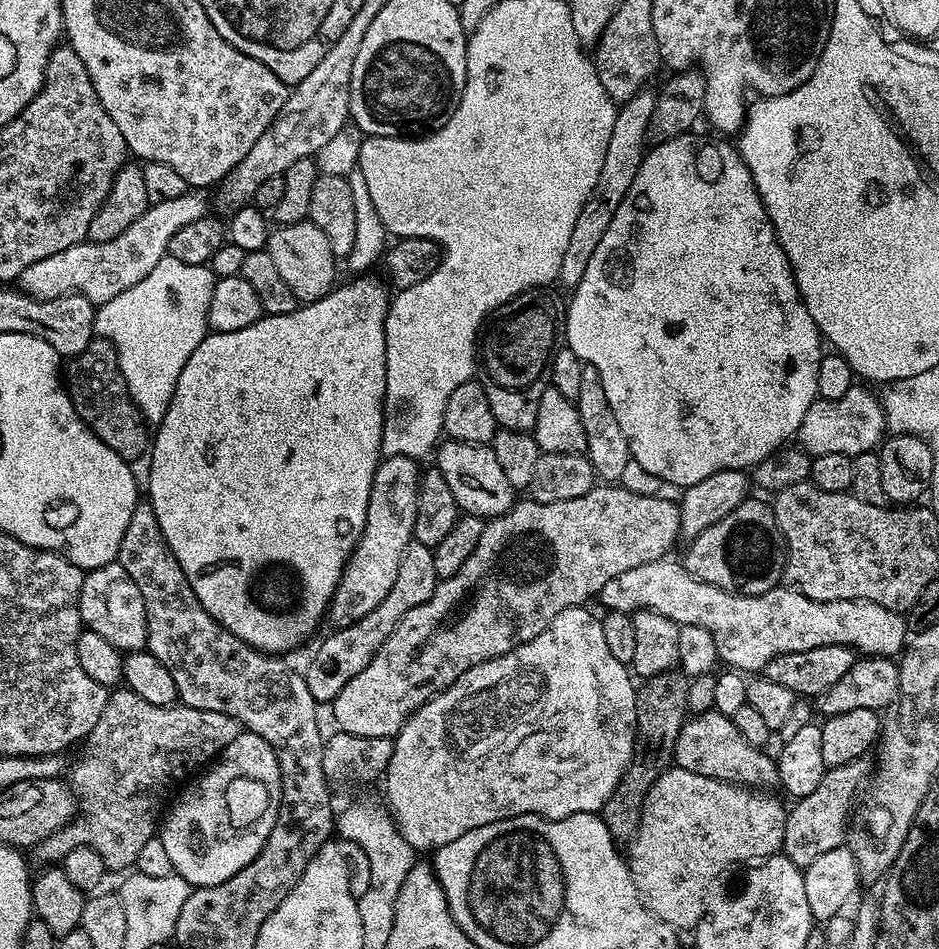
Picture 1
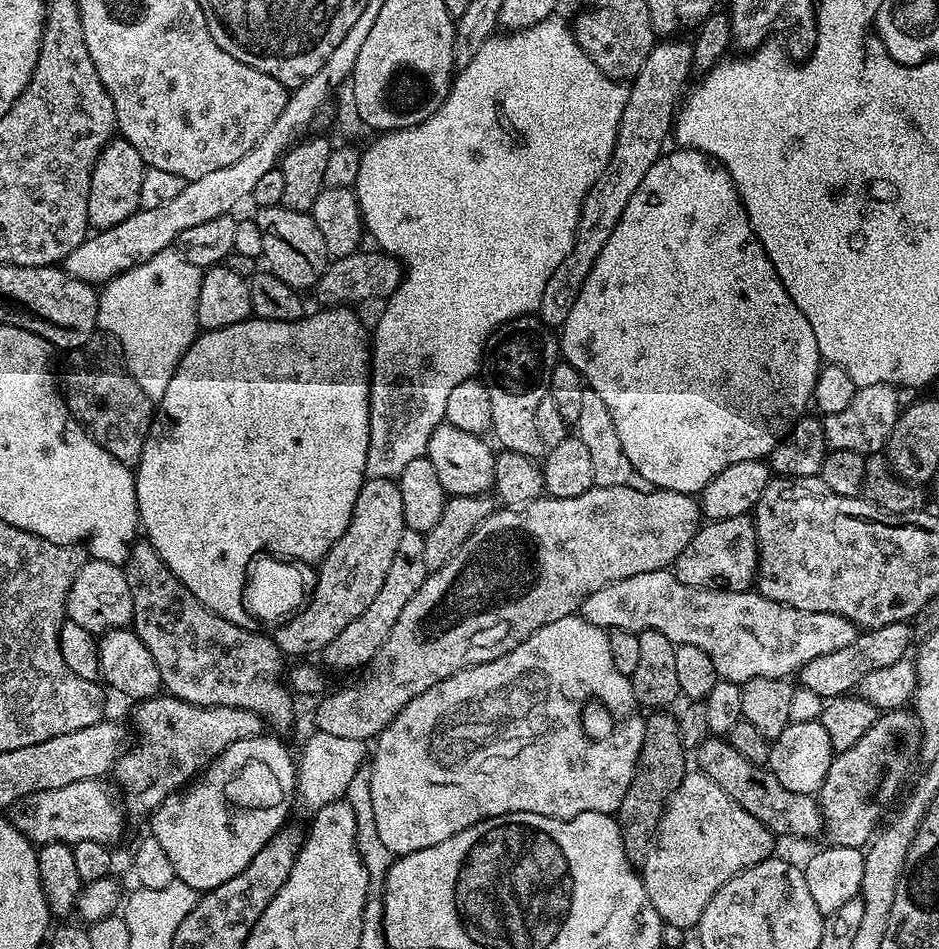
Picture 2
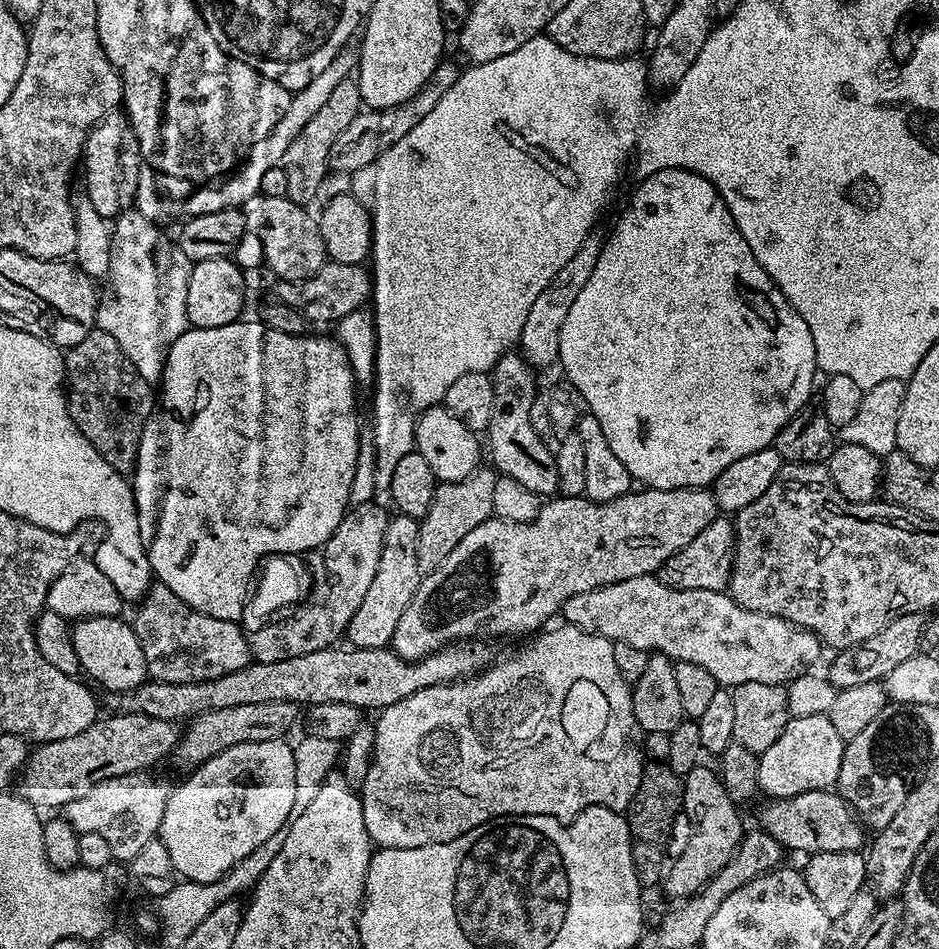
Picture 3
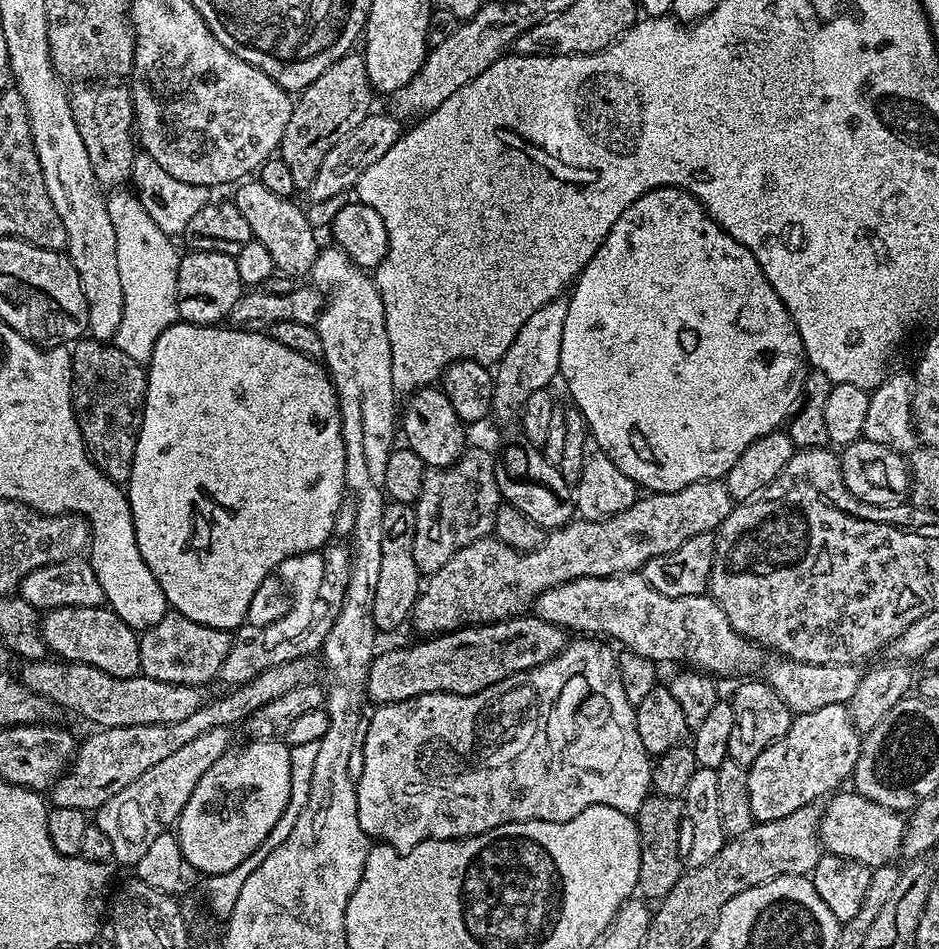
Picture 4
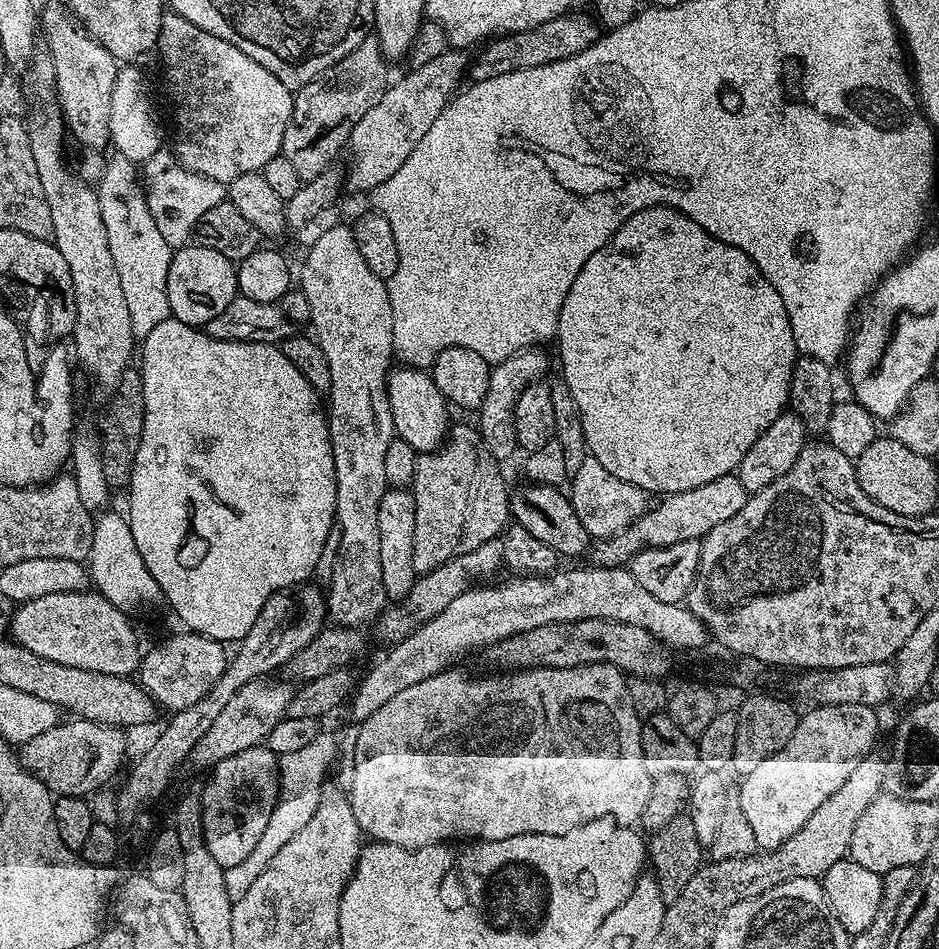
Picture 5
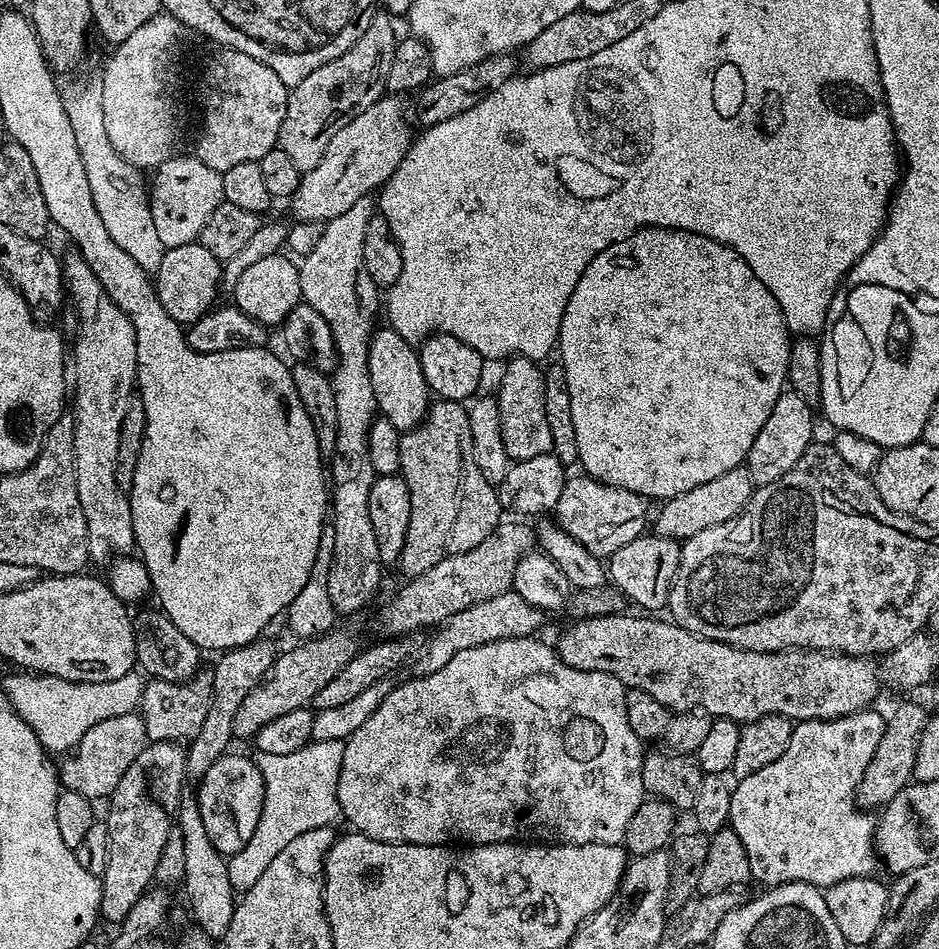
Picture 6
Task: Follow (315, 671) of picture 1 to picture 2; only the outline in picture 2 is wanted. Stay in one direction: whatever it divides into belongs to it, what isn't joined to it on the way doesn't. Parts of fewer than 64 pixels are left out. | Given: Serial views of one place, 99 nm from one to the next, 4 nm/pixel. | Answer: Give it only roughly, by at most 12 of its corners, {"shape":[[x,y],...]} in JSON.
{"shape":[[406,530],[374,602],[324,647],[325,669],[371,664],[428,577]]}

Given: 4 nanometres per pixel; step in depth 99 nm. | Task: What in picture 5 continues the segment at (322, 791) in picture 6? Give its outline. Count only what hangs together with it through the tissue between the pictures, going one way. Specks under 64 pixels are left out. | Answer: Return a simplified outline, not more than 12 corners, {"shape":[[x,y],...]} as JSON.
{"shape":[[328,730],[279,757],[280,798],[254,851],[224,869],[233,902],[314,818],[335,760]]}

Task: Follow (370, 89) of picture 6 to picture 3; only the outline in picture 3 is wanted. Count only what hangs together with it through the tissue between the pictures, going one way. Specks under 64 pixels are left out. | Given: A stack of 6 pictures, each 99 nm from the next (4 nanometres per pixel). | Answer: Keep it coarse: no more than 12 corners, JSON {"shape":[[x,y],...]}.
{"shape":[[343,80],[284,155],[286,196],[307,205],[334,138],[362,111]]}

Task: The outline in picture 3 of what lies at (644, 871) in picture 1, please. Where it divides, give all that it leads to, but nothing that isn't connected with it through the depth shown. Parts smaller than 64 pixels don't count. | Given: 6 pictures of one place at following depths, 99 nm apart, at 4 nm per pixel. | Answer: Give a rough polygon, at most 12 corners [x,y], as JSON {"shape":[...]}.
{"shape":[[713,769],[683,777],[692,823],[662,880],[692,896],[736,853],[746,825]]}

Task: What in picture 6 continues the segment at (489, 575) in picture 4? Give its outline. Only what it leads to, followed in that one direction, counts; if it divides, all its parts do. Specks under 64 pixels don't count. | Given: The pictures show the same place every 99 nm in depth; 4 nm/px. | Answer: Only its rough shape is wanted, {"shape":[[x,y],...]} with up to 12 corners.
{"shape":[[747,467],[663,501],[655,535],[681,542],[748,504]]}

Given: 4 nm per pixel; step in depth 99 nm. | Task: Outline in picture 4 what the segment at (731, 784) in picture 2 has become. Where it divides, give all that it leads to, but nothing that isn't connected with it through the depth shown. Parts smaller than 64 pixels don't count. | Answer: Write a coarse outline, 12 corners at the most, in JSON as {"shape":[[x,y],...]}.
{"shape":[[854,790],[819,813],[831,855],[881,868],[900,856],[905,817]]}

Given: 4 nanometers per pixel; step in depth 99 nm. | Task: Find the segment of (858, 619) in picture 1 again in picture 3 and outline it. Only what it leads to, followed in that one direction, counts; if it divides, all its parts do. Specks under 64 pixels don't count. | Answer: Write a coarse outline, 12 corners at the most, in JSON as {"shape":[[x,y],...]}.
{"shape":[[655,575],[574,594],[562,620],[720,686],[787,685],[820,637]]}

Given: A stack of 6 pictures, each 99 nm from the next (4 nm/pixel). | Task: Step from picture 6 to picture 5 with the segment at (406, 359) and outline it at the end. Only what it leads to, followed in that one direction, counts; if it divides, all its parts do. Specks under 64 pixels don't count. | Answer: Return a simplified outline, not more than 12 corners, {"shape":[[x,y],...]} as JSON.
{"shape":[[423,368],[388,374],[399,439],[418,454],[444,443],[450,405]]}

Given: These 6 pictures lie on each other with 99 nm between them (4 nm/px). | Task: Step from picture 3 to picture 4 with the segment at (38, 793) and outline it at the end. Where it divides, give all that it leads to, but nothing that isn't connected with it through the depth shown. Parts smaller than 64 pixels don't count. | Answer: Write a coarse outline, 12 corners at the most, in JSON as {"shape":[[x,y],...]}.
{"shape":[[295,656],[209,699],[190,718],[118,726],[79,741],[50,789],[55,807],[95,813],[186,742],[243,725],[317,681]]}

